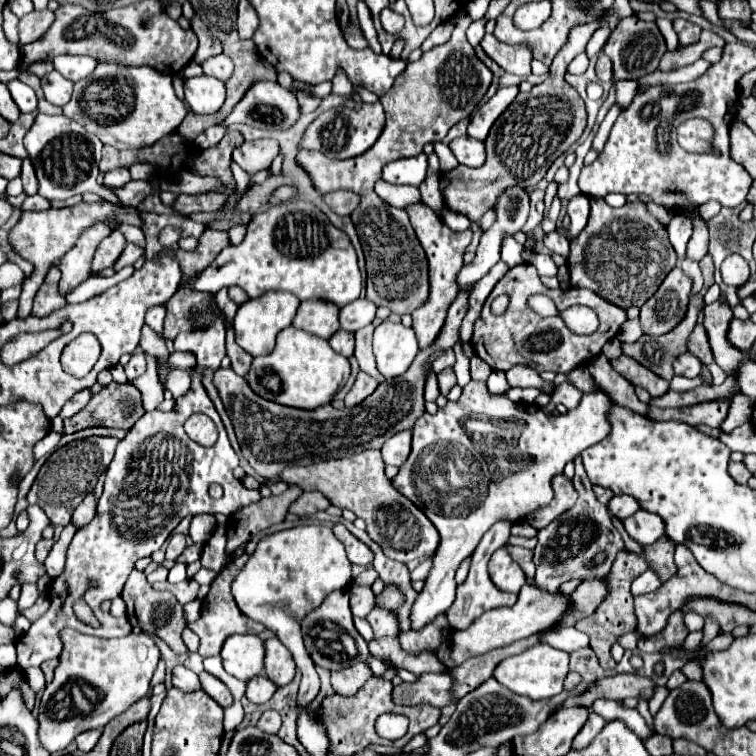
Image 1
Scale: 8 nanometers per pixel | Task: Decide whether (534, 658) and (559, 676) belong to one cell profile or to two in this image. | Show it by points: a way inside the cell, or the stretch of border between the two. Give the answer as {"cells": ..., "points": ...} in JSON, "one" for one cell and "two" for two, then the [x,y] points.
{"cells":"one","points":[[546,669]]}

